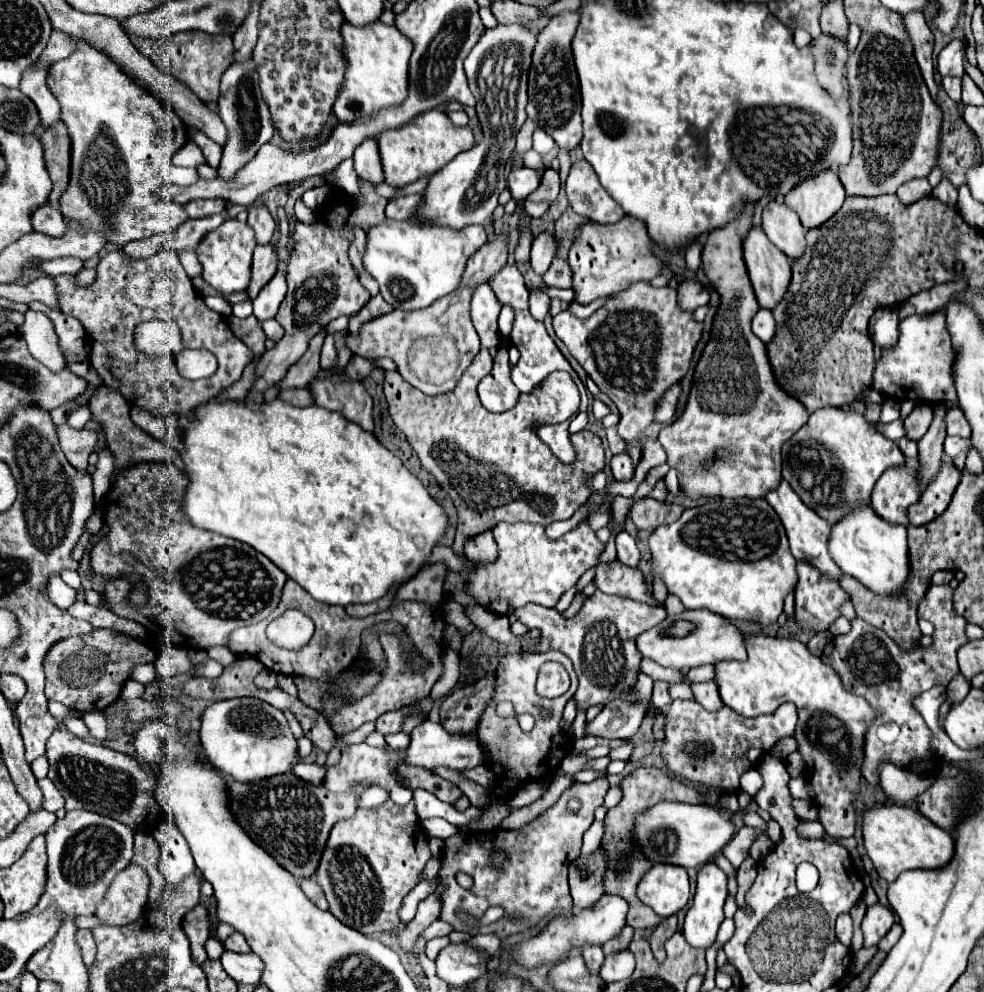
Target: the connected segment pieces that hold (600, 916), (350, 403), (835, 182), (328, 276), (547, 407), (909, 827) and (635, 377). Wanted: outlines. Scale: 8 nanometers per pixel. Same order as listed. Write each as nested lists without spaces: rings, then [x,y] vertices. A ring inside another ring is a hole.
[[[605,894],[593,908],[581,910],[581,912],[569,916],[569,918],[555,918],[553,922],[549,922],[549,926],[539,936],[531,938],[529,942],[519,944],[517,950],[513,952],[513,956],[525,968],[535,968],[535,966],[543,966],[543,964],[549,964],[549,962],[557,962],[571,948],[581,948],[587,942],[589,944],[603,944],[609,938],[613,938],[615,934],[619,934],[619,930],[625,924],[625,916],[627,916],[625,898]]]
[[[339,376],[327,380],[315,380],[309,384],[315,404],[327,410],[341,412],[347,420],[359,424],[365,430],[373,430],[373,400],[361,386],[361,382],[339,382]]]
[[[825,170],[817,176],[805,178],[801,184],[789,190],[785,194],[785,204],[799,214],[801,224],[809,230],[829,220],[841,208],[845,196],[847,194],[837,172]]]
[[[361,186],[361,200],[355,198],[353,204],[337,204],[327,210],[319,210],[317,222],[313,226],[297,222],[293,234],[291,260],[287,268],[287,296],[281,302],[281,308],[275,320],[285,328],[283,340],[275,344],[269,352],[265,352],[257,366],[257,380],[253,384],[253,392],[265,392],[271,384],[277,384],[285,378],[289,366],[293,366],[299,356],[307,350],[309,340],[319,332],[321,326],[331,320],[359,312],[369,302],[369,292],[359,284],[357,274],[347,258],[347,248],[353,240],[353,226],[361,226],[363,230],[385,222],[385,206],[387,200],[377,196],[371,186]]]
[[[481,348],[481,352],[475,356],[471,366],[463,372],[459,384],[455,390],[447,394],[427,396],[413,388],[409,382],[401,378],[399,372],[385,372],[385,398],[389,404],[389,414],[395,422],[395,426],[407,436],[411,448],[417,452],[421,466],[435,476],[439,486],[451,496],[455,508],[457,508],[457,534],[453,548],[457,554],[463,554],[463,542],[479,532],[491,530],[497,522],[537,522],[543,526],[549,526],[555,520],[567,520],[573,516],[573,512],[587,502],[591,496],[591,490],[585,486],[585,474],[597,474],[605,468],[605,452],[601,446],[601,440],[597,434],[589,430],[581,430],[573,434],[573,448],[577,452],[577,460],[573,464],[561,464],[557,456],[551,454],[551,450],[537,440],[535,432],[531,430],[533,422],[541,424],[559,424],[561,420],[567,420],[575,406],[579,406],[579,390],[573,382],[573,378],[567,372],[553,372],[549,374],[539,388],[535,388],[531,394],[521,394],[517,404],[503,414],[493,414],[483,408],[477,396],[477,384],[479,380],[490,373],[493,367],[491,354]]]
[[[875,804],[873,814],[863,812],[863,846],[875,870],[887,882],[893,882],[901,872],[913,868],[941,868],[953,856],[953,836],[949,830],[937,828],[929,818],[911,806]]]
[[[637,282],[627,290],[609,298],[591,318],[577,318],[569,312],[561,312],[553,316],[553,328],[559,340],[569,348],[571,356],[583,366],[583,370],[591,376],[591,380],[605,392],[615,406],[619,408],[619,436],[627,442],[637,442],[643,438],[643,432],[649,424],[653,424],[653,412],[661,400],[661,396],[679,382],[693,360],[693,352],[703,334],[703,324],[693,318],[693,312],[685,312],[677,304],[677,292],[669,286],[655,288],[649,282]]]

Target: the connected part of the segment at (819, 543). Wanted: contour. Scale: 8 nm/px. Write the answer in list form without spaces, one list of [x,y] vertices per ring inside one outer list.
[[[781,480],[781,484],[771,490],[765,500],[773,506],[773,510],[779,514],[783,526],[785,526],[785,532],[787,532],[787,538],[789,538],[789,546],[791,546],[791,554],[797,558],[797,560],[807,560],[811,562],[817,570],[821,570],[823,574],[827,574],[829,578],[833,580],[839,580],[839,576],[843,574],[839,570],[839,566],[829,558],[829,552],[827,552],[827,538],[829,538],[829,522],[821,516],[817,516],[817,512],[813,512],[809,506],[805,506],[805,502],[797,496],[797,492],[793,492],[789,488],[789,484],[785,484]]]

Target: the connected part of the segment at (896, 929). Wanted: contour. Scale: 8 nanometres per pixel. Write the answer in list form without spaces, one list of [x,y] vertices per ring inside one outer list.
[[[893,924],[893,928],[885,934],[885,938],[877,944],[877,948],[879,950],[883,950],[883,952],[889,952],[895,944],[897,944],[897,940],[901,938],[901,932],[903,932],[903,928],[899,926],[899,924]]]

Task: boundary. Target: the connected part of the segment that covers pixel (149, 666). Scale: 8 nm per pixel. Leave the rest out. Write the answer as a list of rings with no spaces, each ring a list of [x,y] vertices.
[[[153,663],[140,664],[139,666],[135,666],[131,674],[131,678],[133,678],[133,680],[137,680],[142,684],[147,684],[155,680],[156,677],[157,674]]]

